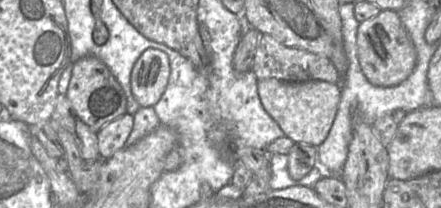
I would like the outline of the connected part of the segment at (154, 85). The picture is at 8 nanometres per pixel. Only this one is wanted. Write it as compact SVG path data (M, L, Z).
M149 48L139 56L130 74L130 89L140 107L155 105L168 83L169 59L166 53Z

